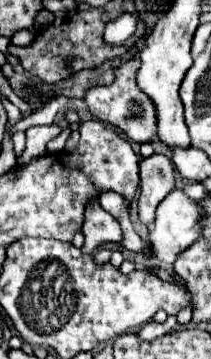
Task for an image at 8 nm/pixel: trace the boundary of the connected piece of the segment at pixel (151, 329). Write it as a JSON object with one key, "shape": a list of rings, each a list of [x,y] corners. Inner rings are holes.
{"shape":[[[168,316],[168,320],[166,322],[162,322],[162,324],[158,324],[158,322],[148,322],[146,326],[142,326],[142,330],[138,332],[138,336],[144,340],[154,340],[154,338],[158,338],[158,336],[164,336],[166,332],[170,332],[170,330],[174,330],[174,326],[176,326],[176,316]]]}

